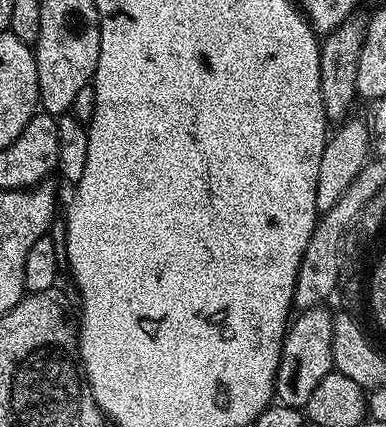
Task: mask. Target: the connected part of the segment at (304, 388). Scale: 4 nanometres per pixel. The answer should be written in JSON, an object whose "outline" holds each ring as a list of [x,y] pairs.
{"outline":[[[326,305],[314,306],[294,315],[283,337],[283,351],[275,377],[275,398],[284,406],[306,407],[313,388],[335,370],[333,360],[333,314]]]}

